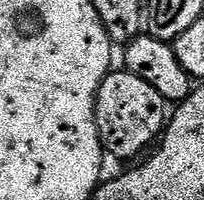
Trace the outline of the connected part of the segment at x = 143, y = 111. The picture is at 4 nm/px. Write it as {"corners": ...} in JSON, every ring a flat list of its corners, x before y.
{"corners":[[117,69,101,81,97,93,95,120,101,137,101,148,106,155,140,159,162,137,167,125,167,103,163,96,159,96,159,92,155,92,155,88,151,88,151,84,147,84,147,80,131,76,127,69]]}

